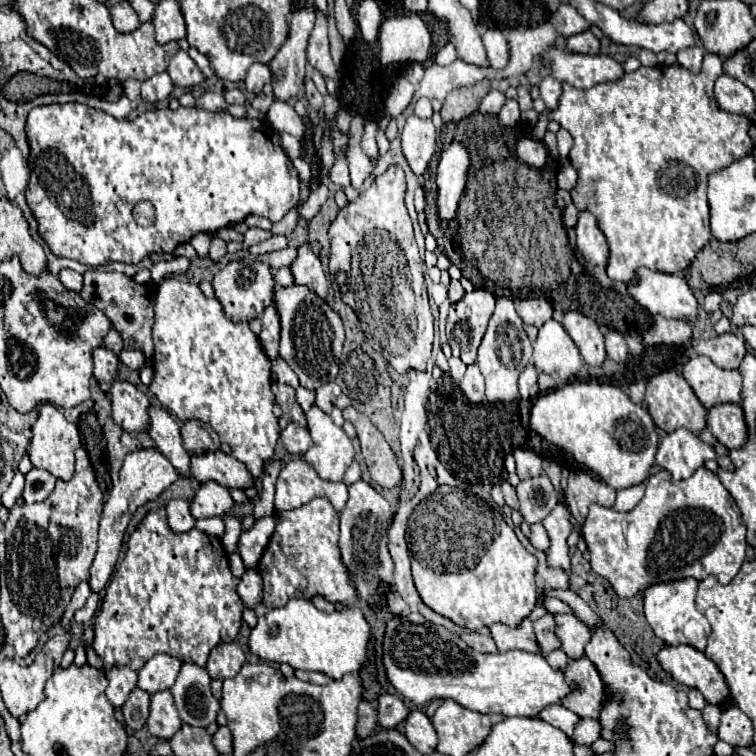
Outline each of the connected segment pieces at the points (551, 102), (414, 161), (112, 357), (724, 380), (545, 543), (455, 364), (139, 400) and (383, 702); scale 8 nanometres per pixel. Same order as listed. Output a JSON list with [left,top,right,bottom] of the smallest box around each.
[[540,76,562,108],[400,116,436,176],[92,346,118,384],[682,352,742,408],[530,524,550,552],[449,358,466,383],[110,380,148,432],[376,694,410,728]]

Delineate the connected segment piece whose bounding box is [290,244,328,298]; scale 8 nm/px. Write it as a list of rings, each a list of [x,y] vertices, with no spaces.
[[[308,244],[298,246],[298,256],[290,266],[294,280],[298,284],[306,284],[312,292],[316,292],[322,298],[328,298],[328,280],[322,268],[320,258],[312,252]]]

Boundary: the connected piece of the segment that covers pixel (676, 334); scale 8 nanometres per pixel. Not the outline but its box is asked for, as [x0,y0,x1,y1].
[642,316,692,344]

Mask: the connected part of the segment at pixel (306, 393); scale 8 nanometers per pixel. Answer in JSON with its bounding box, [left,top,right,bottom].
[296,386,314,412]

